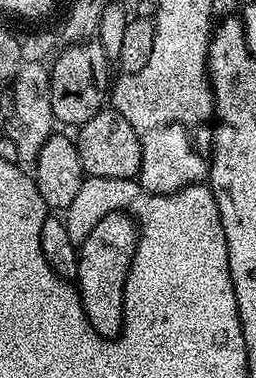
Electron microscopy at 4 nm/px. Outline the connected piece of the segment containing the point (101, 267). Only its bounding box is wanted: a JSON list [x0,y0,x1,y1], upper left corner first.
[75,212,138,339]

